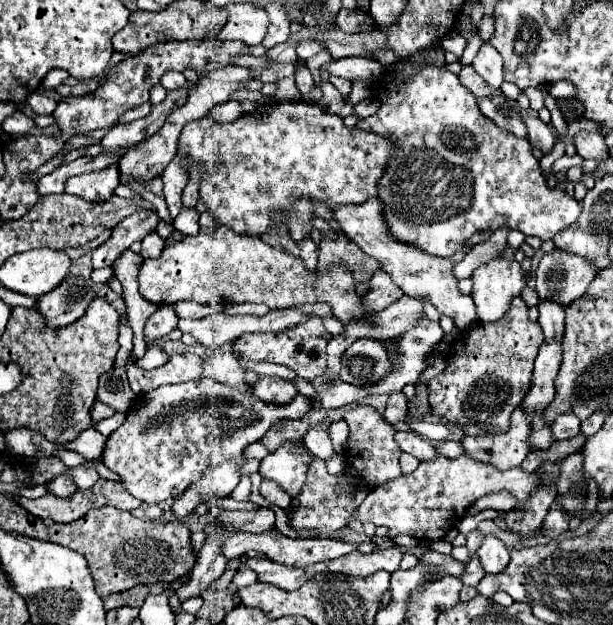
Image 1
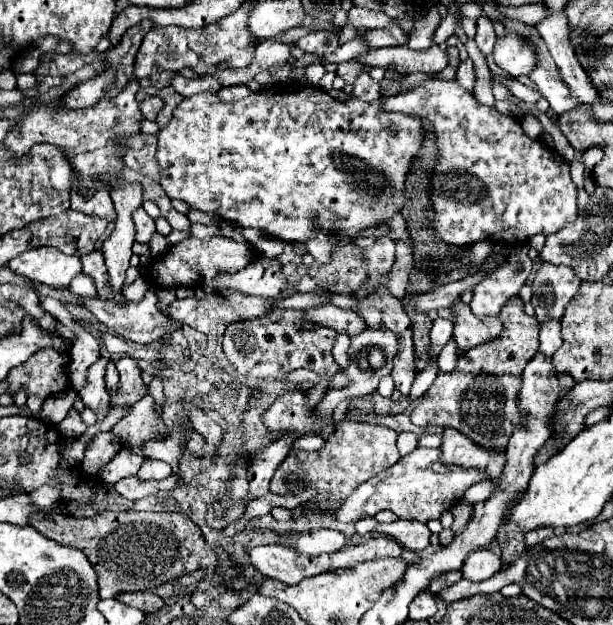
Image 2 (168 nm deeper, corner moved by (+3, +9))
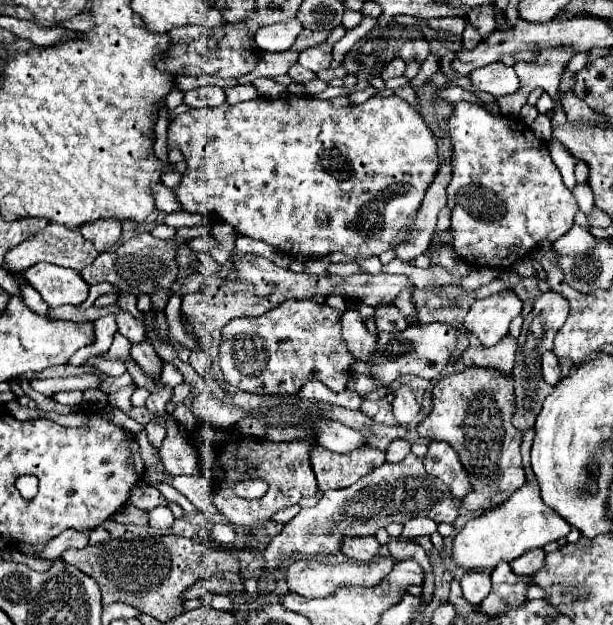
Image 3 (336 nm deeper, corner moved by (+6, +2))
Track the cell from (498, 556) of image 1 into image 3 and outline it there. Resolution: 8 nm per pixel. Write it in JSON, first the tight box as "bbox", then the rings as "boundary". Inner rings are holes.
{"bbox":[461,573,491,605],"boundary":[[[465,573],[461,579],[463,597],[471,605],[479,605],[491,591],[491,577],[485,573]]]}

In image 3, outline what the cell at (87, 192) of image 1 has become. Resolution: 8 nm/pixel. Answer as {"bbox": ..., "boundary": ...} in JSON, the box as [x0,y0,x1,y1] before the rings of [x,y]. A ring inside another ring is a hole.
{"bbox":[81,221,121,253],"boundary":[[[97,221],[95,225],[83,225],[81,235],[95,245],[99,253],[109,251],[121,239],[121,225],[119,221]]]}

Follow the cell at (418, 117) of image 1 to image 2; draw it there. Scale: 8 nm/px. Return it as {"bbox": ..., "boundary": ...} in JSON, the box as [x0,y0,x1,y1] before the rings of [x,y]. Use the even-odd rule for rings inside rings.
{"bbox":[382,76,578,246],"boundary":[[[430,76],[410,92],[382,98],[382,108],[386,112],[416,116],[434,128],[438,158],[436,166],[432,168],[428,186],[428,196],[434,210],[430,230],[446,244],[466,246],[482,238],[492,238],[502,244],[520,246],[536,234],[548,236],[560,230],[578,216],[576,186],[570,178],[568,162],[538,140],[530,140],[520,128],[520,120],[504,116],[496,108],[478,104],[476,98],[464,90],[458,80],[442,80]]]}

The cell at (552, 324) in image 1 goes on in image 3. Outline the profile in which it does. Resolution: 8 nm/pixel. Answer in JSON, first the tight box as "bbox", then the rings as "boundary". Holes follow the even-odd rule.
{"bbox":[541,353,561,385],"boundary":[[[545,353],[543,355],[543,363],[541,363],[541,373],[545,383],[549,385],[557,385],[561,381],[561,369],[557,363],[557,357],[553,353]]]}

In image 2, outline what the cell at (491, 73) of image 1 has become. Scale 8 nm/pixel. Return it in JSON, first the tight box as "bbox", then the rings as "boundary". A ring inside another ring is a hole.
{"bbox":[474,18,496,58],"boundary":[[[478,18],[478,32],[476,32],[474,40],[478,44],[478,50],[488,58],[492,54],[494,42],[496,42],[496,34],[494,34],[490,18]]]}

